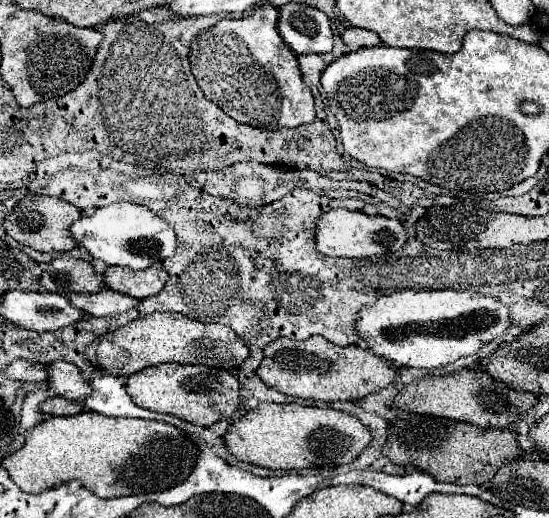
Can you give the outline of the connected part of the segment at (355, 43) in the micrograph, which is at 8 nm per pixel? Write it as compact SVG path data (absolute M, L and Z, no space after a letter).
M347 28L343 34L343 42L351 48L351 50L359 50L365 46L379 46L381 38L371 32L371 30L363 30L363 28Z

